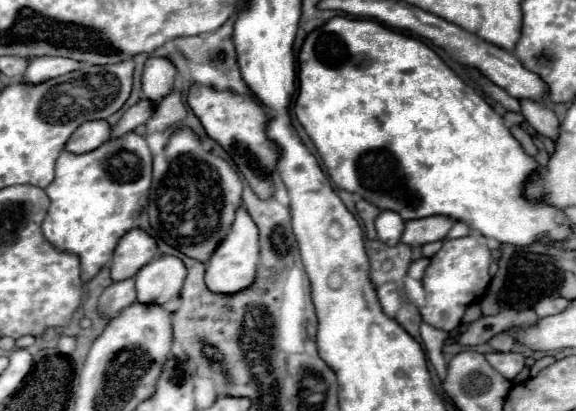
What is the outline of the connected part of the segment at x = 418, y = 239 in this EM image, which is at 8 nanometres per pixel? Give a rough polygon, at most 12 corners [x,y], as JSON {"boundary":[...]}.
{"boundary":[[450,217],[406,221],[402,243],[424,245],[448,235]]}

